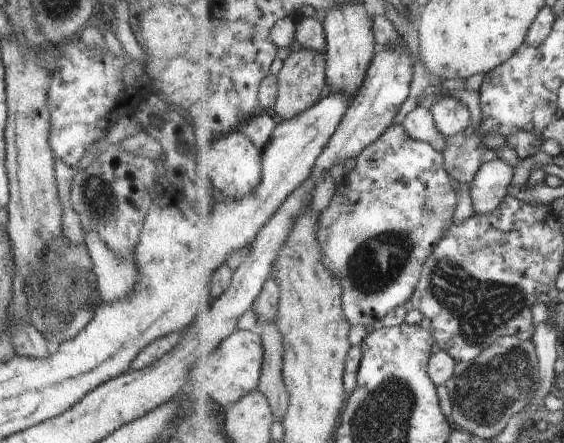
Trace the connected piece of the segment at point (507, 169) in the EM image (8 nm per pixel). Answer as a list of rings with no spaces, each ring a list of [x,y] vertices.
[[[499,158],[485,163],[471,185],[476,214],[492,216],[507,199],[512,181],[514,181],[512,165]]]

